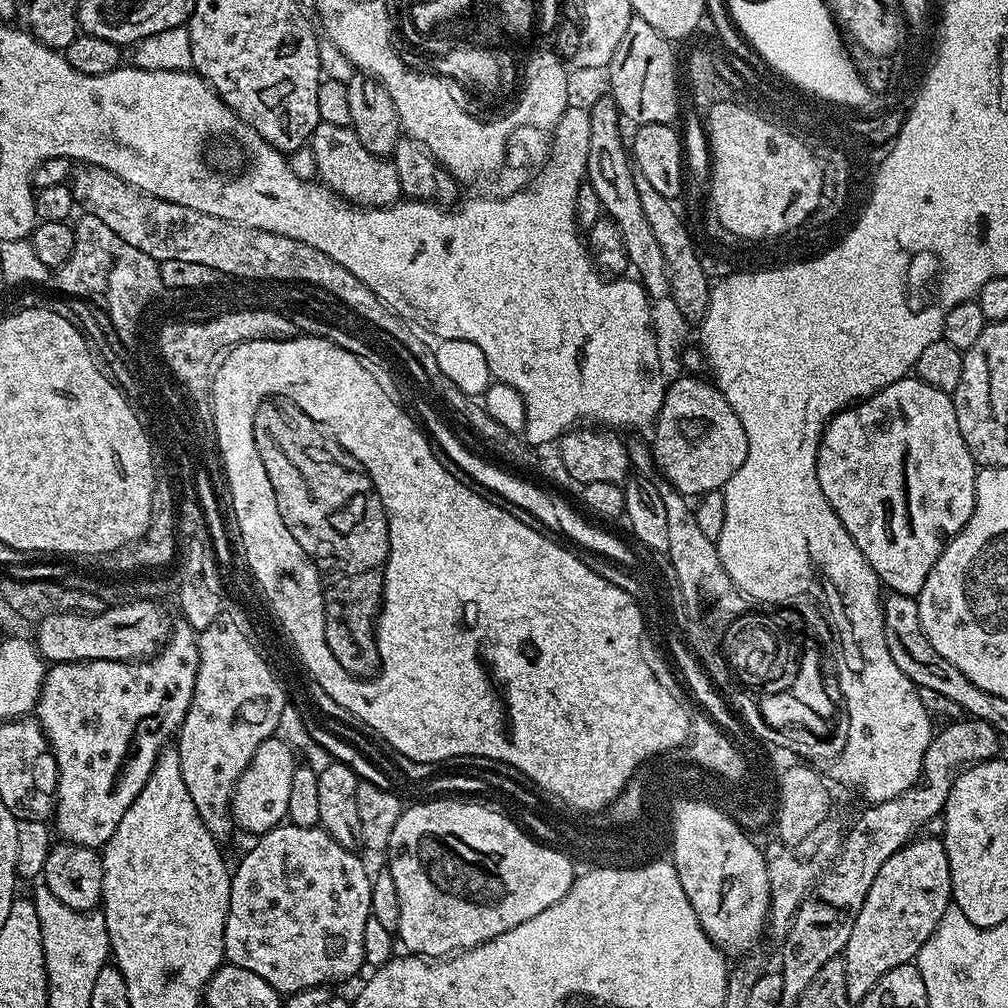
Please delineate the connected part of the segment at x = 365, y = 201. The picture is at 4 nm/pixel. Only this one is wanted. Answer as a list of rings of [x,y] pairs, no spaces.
[[[317,124],[312,131],[310,149],[316,163],[319,183],[328,185],[342,200],[362,208],[384,208],[401,199],[398,170],[391,159],[375,156],[362,146],[358,134],[350,126]]]

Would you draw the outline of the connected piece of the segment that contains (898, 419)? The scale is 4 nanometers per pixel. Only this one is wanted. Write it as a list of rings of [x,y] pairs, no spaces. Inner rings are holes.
[[[915,378],[894,382],[839,412],[820,435],[816,455],[818,486],[822,486],[826,502],[876,571],[881,585],[914,597],[919,597],[922,586],[926,586],[926,578],[945,544],[970,522],[976,505],[977,471],[975,458],[962,442],[951,395]]]

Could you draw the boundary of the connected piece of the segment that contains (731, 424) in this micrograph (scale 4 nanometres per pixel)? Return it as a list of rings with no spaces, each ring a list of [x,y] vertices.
[[[680,374],[664,390],[664,401],[654,421],[656,433],[650,436],[656,470],[683,496],[700,498],[705,492],[721,491],[738,466],[746,462],[746,430],[738,422],[738,414],[726,402],[715,383],[696,374]]]

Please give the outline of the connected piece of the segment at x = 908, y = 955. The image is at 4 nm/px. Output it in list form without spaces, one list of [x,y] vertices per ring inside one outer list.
[[[913,839],[882,862],[882,870],[878,870],[878,878],[874,878],[874,886],[870,886],[870,894],[866,894],[858,918],[854,918],[850,942],[846,942],[842,953],[849,1001],[866,998],[887,972],[913,963],[930,934],[934,934],[938,918],[942,918],[952,904],[950,866],[944,841],[920,839]]]

